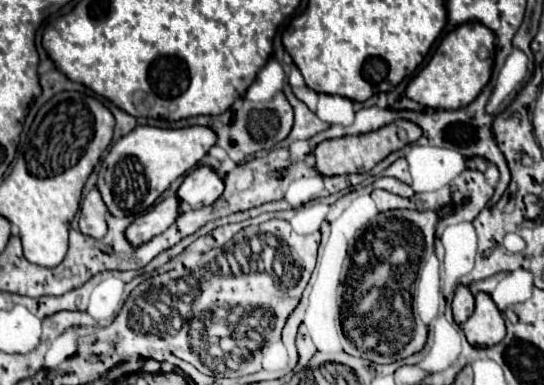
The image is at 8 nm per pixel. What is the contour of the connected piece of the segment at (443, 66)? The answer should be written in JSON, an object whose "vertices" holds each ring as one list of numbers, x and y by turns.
{"vertices":[[467,21,455,27,451,33,447,33,447,37,441,39,429,63,411,79,405,91,407,97,433,109,459,109,461,105,469,105,469,101,473,101,489,83,493,71,493,59,481,61,477,57,479,47,487,47,489,51,495,49,495,33,491,29,479,21]]}

